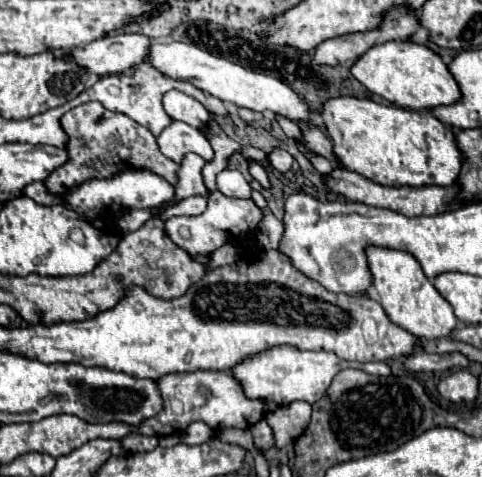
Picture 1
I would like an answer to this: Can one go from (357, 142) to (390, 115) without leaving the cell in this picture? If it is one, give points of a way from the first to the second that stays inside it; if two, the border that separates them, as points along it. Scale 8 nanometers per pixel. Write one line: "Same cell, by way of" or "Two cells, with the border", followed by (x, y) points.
Same cell, by way of (376, 133)

